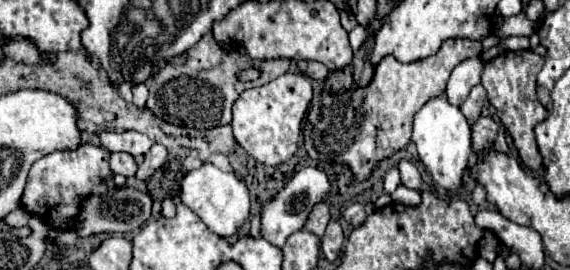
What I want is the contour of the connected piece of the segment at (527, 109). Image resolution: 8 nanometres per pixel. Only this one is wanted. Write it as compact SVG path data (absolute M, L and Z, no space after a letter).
M506 50L504 54L486 62L484 74L482 74L482 86L488 92L490 104L496 108L500 122L510 132L522 162L530 170L538 170L542 166L542 154L540 154L536 138L534 138L534 126L538 122L542 122L548 114L548 110L540 104L540 100L536 96L536 76L542 70L542 66L544 66L544 58L534 54L532 50L518 50L518 52Z

